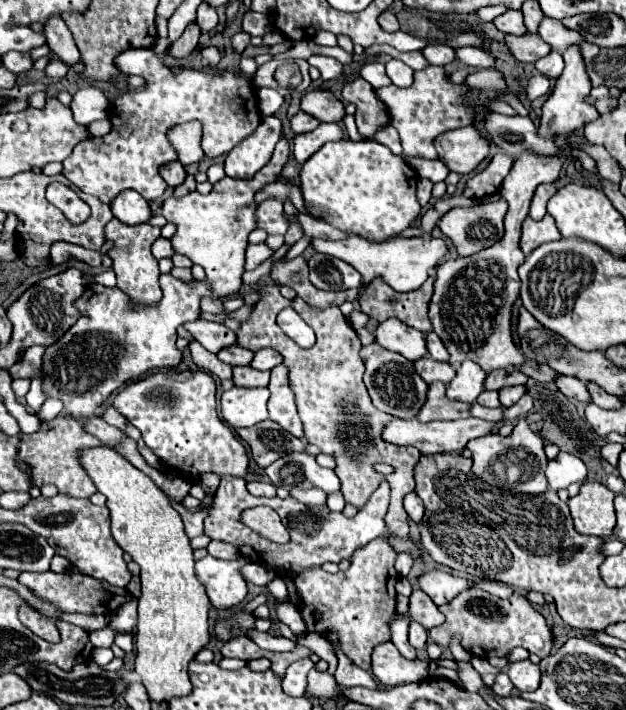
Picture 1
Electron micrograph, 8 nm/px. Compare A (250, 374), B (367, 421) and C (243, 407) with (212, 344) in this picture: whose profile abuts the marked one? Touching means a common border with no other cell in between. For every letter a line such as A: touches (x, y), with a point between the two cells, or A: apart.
A: apart
B: touches (231, 331)
C: apart

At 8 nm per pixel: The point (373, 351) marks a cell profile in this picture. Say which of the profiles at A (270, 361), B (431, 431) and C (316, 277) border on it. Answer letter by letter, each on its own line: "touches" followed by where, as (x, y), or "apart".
A: apart
B: touches (405, 419)
C: apart

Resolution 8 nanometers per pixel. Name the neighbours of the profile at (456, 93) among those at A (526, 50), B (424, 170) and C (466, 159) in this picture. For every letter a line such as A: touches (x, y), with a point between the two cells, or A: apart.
A: apart
B: touches (420, 157)
C: touches (442, 133)

